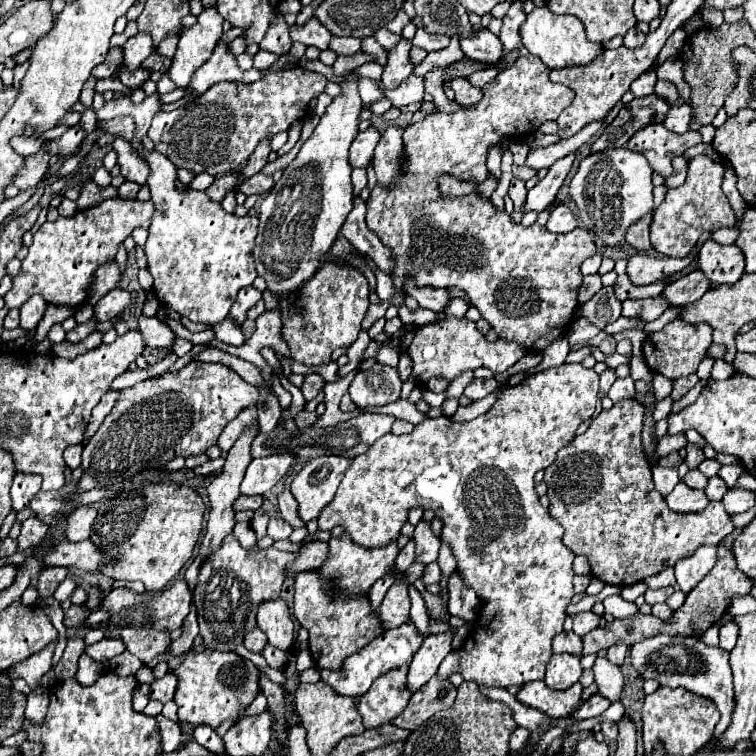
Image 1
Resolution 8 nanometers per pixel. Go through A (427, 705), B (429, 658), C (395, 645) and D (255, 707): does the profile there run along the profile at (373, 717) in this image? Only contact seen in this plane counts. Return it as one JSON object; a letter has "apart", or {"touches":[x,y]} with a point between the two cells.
{"A":{"touches":[403,711]},"B":{"touches":[405,682]},"C":{"touches":[379,677]},"D":"apart"}

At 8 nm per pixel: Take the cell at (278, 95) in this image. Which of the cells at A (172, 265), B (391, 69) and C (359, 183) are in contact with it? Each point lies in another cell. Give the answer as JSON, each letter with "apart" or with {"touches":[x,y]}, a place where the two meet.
{"A":{"touches":[166,156]},"B":"apart","C":"apart"}

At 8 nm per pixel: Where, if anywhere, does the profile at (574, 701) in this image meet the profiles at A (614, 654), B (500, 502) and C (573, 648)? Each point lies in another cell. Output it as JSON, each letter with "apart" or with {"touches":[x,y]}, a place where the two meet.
{"A":"apart","B":{"touches":[532,681]},"C":"apart"}

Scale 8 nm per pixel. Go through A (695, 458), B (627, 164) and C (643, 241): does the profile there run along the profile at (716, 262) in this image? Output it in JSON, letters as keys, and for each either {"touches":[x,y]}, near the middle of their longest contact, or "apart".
{"A":"apart","B":"apart","C":"apart"}

